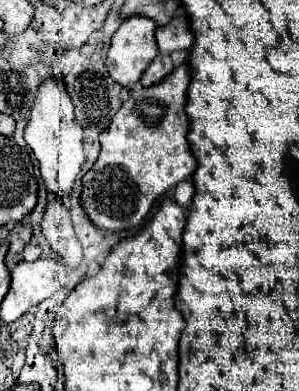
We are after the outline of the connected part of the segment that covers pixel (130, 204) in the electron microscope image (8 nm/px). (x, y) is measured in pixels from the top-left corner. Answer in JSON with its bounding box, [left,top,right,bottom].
[80,64,196,232]

